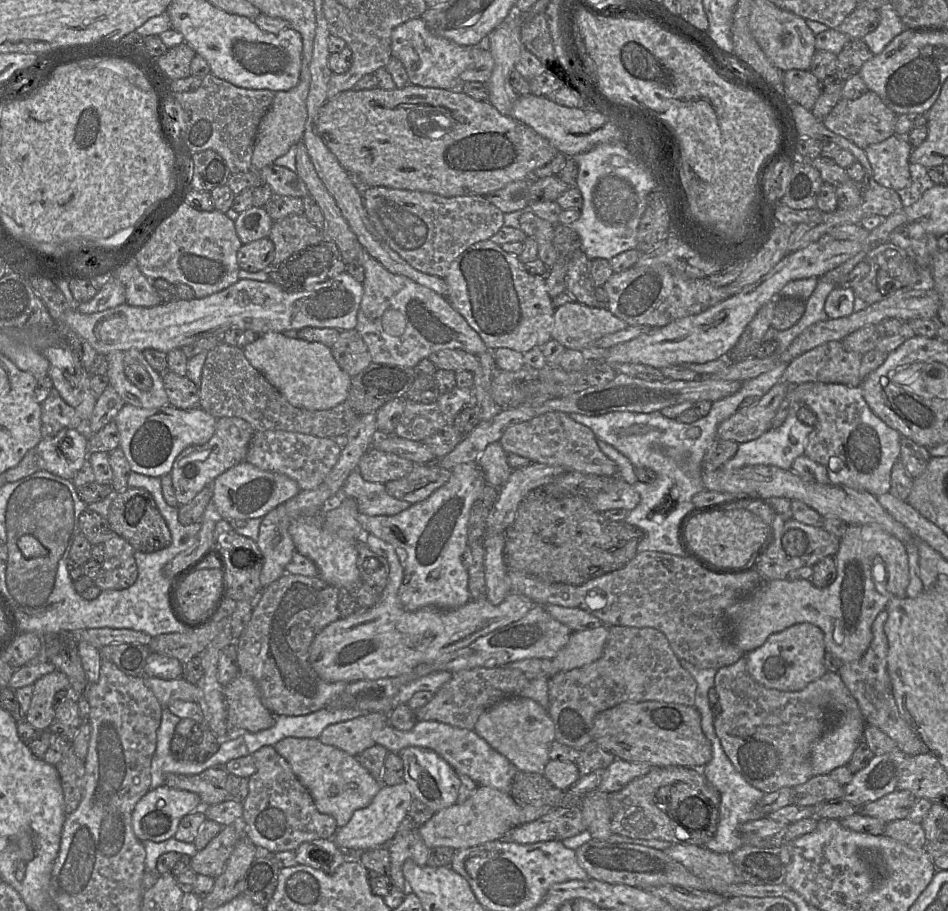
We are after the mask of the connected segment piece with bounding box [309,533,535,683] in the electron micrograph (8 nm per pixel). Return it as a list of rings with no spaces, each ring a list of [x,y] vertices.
[[[364,533],[364,537],[359,541],[364,541],[373,552],[387,559],[388,580],[374,606],[359,609],[347,618],[339,618],[314,638],[309,649],[309,660],[317,674],[326,681],[350,683],[408,673],[420,664],[467,647],[477,638],[520,620],[535,605],[528,597],[510,592],[498,605],[491,604],[487,597],[483,596],[455,609],[425,606],[408,611],[399,598],[404,568],[396,548],[373,534]]]

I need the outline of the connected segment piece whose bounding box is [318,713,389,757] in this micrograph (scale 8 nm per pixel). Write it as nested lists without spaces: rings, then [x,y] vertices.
[[[369,713],[326,727],[319,741],[357,757],[376,743],[371,737],[373,730],[389,725],[389,714]]]

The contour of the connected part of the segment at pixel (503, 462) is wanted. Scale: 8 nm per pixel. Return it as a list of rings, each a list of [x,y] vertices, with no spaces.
[[[496,441],[479,456],[477,464],[487,484],[500,488],[508,480],[512,468],[507,462],[507,455],[500,442]]]

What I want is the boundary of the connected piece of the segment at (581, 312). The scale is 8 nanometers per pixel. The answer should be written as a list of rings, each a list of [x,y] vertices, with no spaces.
[[[572,301],[555,310],[551,337],[566,349],[582,351],[603,336],[627,326],[624,320],[616,317],[607,308],[589,307]]]

